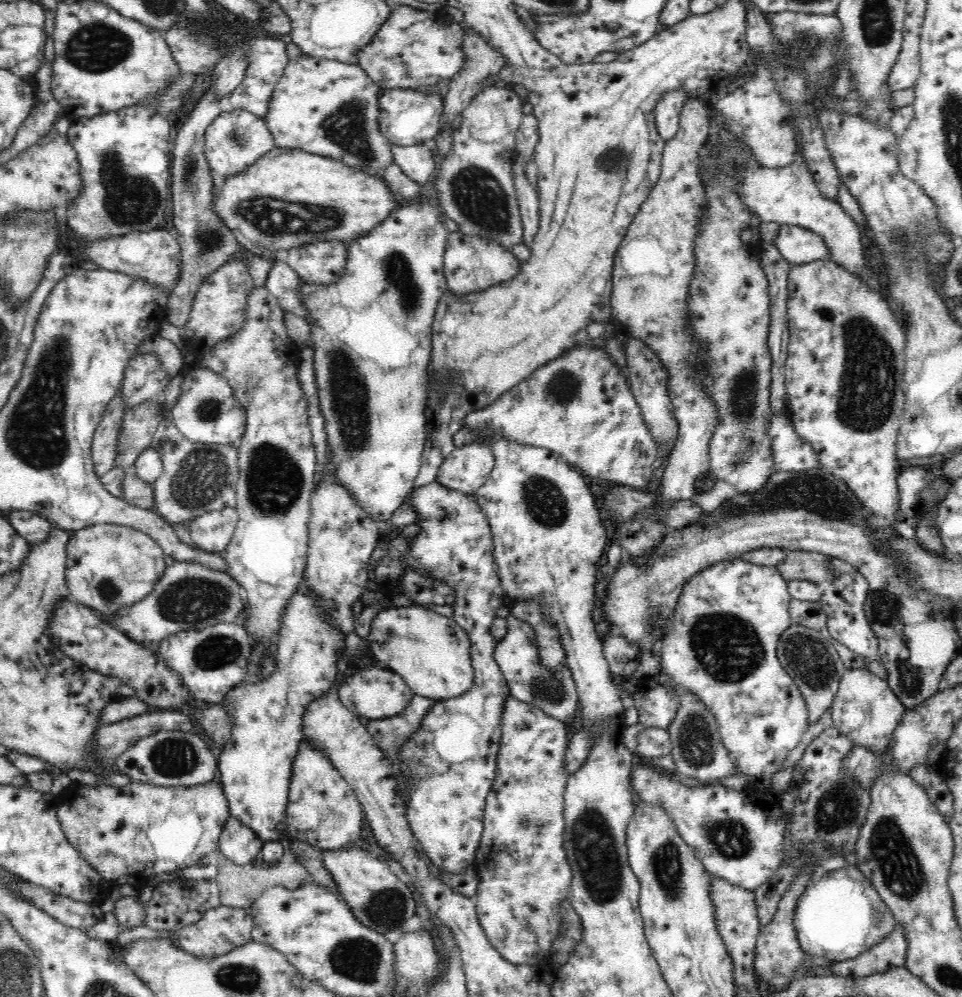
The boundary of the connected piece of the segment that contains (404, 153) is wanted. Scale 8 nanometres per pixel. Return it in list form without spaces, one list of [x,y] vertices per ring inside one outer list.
[[[430,143],[414,144],[414,146],[391,145],[395,164],[410,180],[421,187],[431,180],[432,174],[438,171],[438,159]]]

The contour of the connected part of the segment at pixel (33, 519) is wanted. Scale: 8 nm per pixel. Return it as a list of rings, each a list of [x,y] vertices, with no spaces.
[[[24,510],[10,511],[6,514],[16,532],[23,536],[32,547],[44,542],[53,527],[44,518]]]

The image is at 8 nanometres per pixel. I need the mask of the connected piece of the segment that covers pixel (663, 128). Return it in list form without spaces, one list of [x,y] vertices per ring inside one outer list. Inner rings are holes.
[[[672,90],[658,100],[659,104],[655,109],[655,123],[660,136],[666,141],[678,134],[680,112],[684,110],[684,103],[688,99],[690,98],[685,92]]]

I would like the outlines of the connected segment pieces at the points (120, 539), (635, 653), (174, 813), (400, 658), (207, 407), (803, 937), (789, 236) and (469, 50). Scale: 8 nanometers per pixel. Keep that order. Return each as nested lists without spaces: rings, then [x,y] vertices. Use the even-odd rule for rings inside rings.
[[[96,524],[72,532],[67,544],[67,559],[65,560],[65,583],[68,584],[70,595],[77,602],[93,609],[103,618],[116,618],[120,608],[132,606],[140,600],[146,599],[156,587],[156,581],[162,578],[166,564],[164,551],[151,536],[131,527],[118,524]]]
[[[606,635],[602,641],[605,659],[615,679],[630,677],[640,666],[639,651],[623,636]]]
[[[131,782],[124,787],[101,784],[83,791],[66,789],[60,798],[57,812],[62,830],[79,854],[94,867],[104,880],[130,884],[139,891],[151,883],[154,876],[198,864],[198,860],[218,848],[219,838],[231,815],[221,783],[208,782],[200,786],[152,786],[144,782]]]
[[[410,604],[386,610],[373,621],[366,642],[369,655],[377,660],[379,667],[402,676],[416,695],[433,700],[456,698],[474,686],[472,643],[453,617]]]
[[[197,365],[186,367],[181,373],[181,391],[176,404],[173,404],[171,419],[177,429],[188,440],[204,444],[231,444],[238,448],[241,444],[246,424],[246,411],[234,396],[230,383],[217,372],[211,372],[207,368]]]
[[[856,865],[823,872],[802,892],[792,923],[805,954],[821,956],[829,962],[851,960],[876,947],[896,931],[897,920],[892,916],[892,911],[888,912],[887,904],[882,899],[880,908],[872,908],[874,904],[868,896],[852,896],[854,892],[864,892],[864,880],[852,878],[852,872],[862,874]]]
[[[780,225],[774,243],[792,266],[830,258],[830,251],[821,236],[801,226]]]
[[[464,28],[465,38],[464,38],[464,53],[466,58],[464,58],[464,68],[450,80],[448,84],[448,92],[444,95],[443,104],[444,112],[441,117],[441,130],[446,130],[456,124],[462,115],[462,112],[468,108],[470,101],[482,90],[484,79],[489,76],[497,75],[501,72],[501,68],[505,65],[505,58],[496,53],[488,41],[482,39],[478,32],[470,32],[467,28]]]

